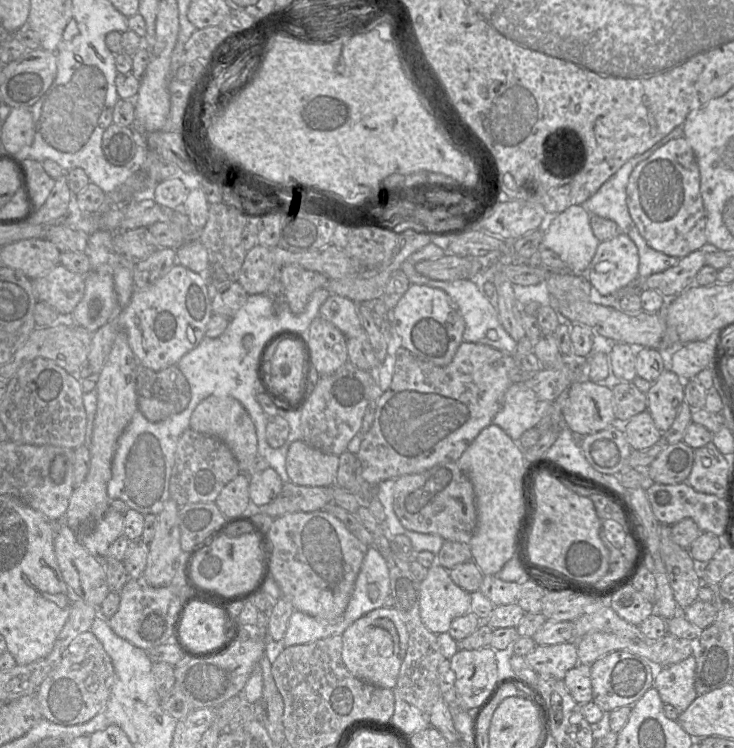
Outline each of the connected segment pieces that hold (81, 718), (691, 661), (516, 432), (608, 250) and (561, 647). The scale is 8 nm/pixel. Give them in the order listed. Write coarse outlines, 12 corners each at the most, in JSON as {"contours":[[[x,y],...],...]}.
{"contours":[[[78,635],[37,690],[42,718],[89,721],[108,702],[112,660]],[[691,655],[661,668],[653,682],[679,714],[698,697]],[[524,382],[511,383],[492,423],[517,442],[547,414]],[[620,233],[600,242],[586,271],[601,295],[639,276],[639,254]],[[577,642],[537,646],[524,659],[563,680],[578,665]]]}

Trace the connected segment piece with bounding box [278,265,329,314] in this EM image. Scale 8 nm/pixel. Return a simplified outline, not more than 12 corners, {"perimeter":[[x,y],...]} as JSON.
{"perimeter":[[294,265],[278,279],[293,314],[301,314],[312,293],[329,280]]}

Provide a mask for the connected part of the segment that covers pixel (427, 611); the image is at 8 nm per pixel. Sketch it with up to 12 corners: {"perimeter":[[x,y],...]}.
{"perimeter":[[429,568],[420,617],[439,635],[470,612],[471,593],[449,570]]}

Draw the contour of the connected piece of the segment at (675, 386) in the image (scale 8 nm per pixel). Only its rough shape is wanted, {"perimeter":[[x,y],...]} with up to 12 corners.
{"perimeter":[[664,370],[652,383],[647,410],[662,433],[684,401],[684,381]]}

